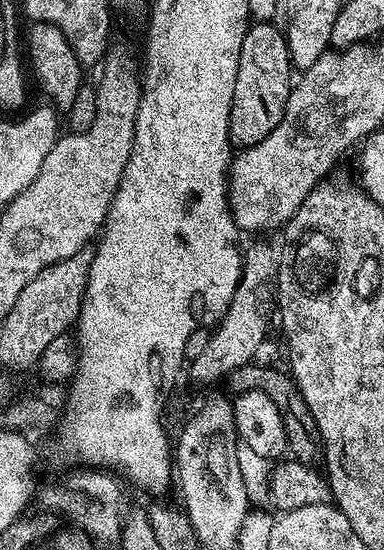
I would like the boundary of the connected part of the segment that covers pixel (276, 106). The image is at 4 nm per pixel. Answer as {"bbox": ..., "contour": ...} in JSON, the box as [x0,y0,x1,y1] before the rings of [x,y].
{"bbox":[229,22,293,149],"contour":[[[255,22],[250,25],[245,34],[245,42],[241,42],[241,58],[237,62],[237,86],[233,86],[233,102],[231,103],[231,113],[229,114],[229,134],[231,135],[231,143],[236,149],[251,148],[257,142],[261,142],[265,138],[269,138],[269,134],[273,134],[273,130],[281,122],[281,114],[285,114],[285,102],[289,102],[289,94],[293,87],[292,80],[293,65],[291,63],[291,51],[287,48],[287,37],[282,27],[274,28],[275,24]]]}

